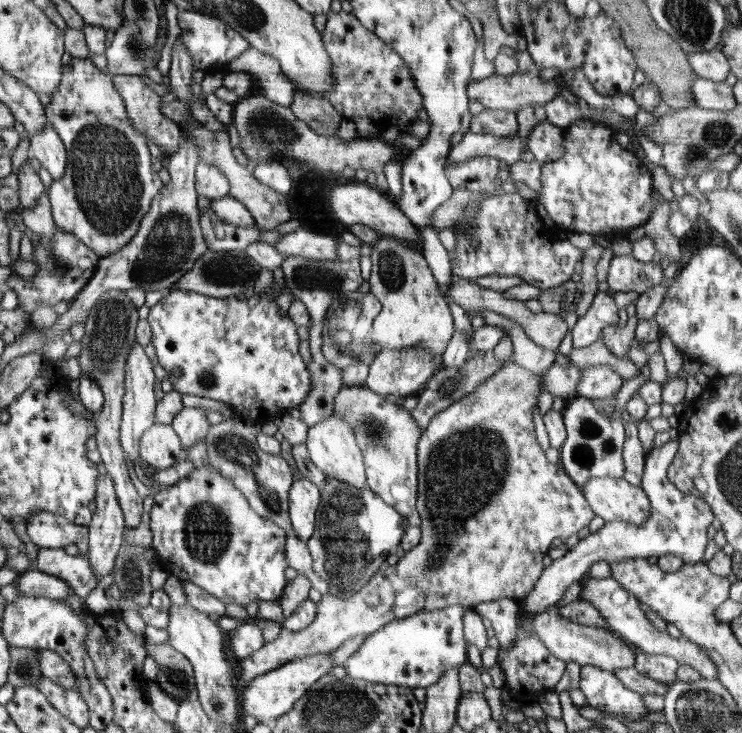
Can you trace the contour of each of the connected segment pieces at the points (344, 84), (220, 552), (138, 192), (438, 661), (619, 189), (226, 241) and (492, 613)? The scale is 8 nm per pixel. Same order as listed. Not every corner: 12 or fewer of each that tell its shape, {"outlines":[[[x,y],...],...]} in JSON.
{"outlines":[[[353,14],[321,32],[344,118],[408,134],[424,98],[405,59]],[[200,462],[150,548],[225,605],[278,602],[286,531]],[[90,58],[45,106],[68,150],[52,216],[102,257],[162,190],[146,137]],[[458,604],[394,620],[347,676],[426,688],[466,662]],[[584,117],[542,162],[565,233],[627,236],[652,214],[648,167]],[[198,196],[201,231],[209,250],[244,251],[261,240],[248,231],[221,220],[211,198]],[[506,597],[472,608],[490,620],[499,649],[516,643],[519,601]]]}

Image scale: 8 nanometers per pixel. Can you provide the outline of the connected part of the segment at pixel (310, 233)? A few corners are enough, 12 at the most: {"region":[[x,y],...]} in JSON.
{"region":[[301,227],[273,245],[283,258],[337,260],[338,238]]}

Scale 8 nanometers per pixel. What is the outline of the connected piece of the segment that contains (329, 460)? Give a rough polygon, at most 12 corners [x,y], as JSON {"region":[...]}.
{"region":[[347,421],[309,428],[312,462],[369,497],[364,456]]}

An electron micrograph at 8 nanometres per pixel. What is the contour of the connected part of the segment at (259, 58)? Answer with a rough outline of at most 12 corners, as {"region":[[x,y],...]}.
{"region":[[250,46],[227,69],[258,78],[264,95],[289,107],[296,88],[280,62]]}

